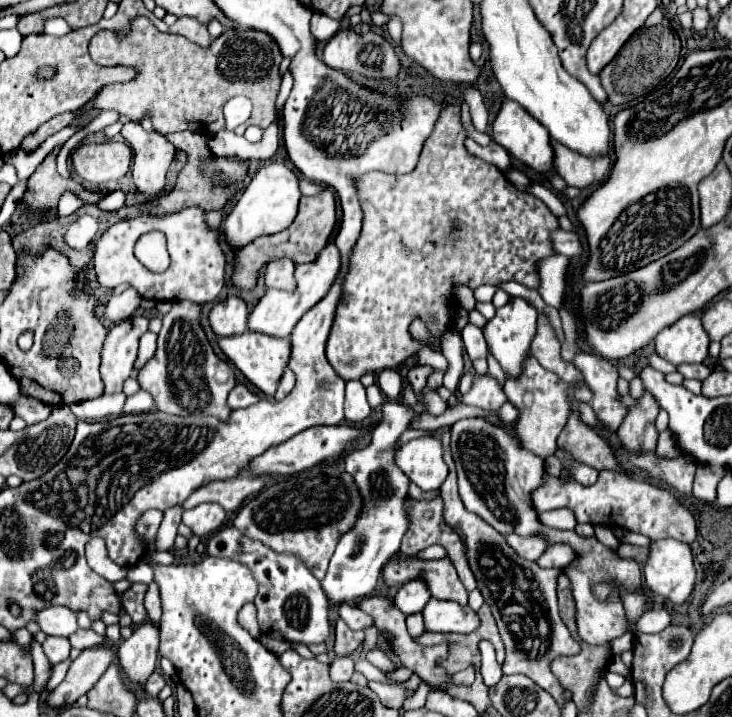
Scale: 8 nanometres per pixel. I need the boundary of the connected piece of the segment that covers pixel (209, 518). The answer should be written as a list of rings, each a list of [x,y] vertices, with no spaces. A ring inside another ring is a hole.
[[[201,503],[183,513],[183,523],[199,537],[209,535],[225,525],[225,511],[217,503]]]

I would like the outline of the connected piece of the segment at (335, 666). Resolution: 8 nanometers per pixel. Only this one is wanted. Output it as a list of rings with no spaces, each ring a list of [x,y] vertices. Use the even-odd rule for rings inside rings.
[[[337,657],[331,663],[331,681],[345,683],[353,675],[353,659],[351,657]]]

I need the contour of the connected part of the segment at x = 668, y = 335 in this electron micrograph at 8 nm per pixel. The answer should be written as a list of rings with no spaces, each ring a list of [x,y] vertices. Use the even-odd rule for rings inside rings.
[[[685,315],[655,337],[655,351],[673,365],[703,363],[709,357],[709,337],[697,315]]]

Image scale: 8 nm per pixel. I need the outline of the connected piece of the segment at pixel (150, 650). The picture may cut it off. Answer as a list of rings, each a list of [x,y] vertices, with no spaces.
[[[151,621],[133,629],[133,635],[117,647],[119,665],[123,673],[135,681],[145,685],[145,679],[153,673],[157,665],[157,651],[159,651],[159,627]]]

